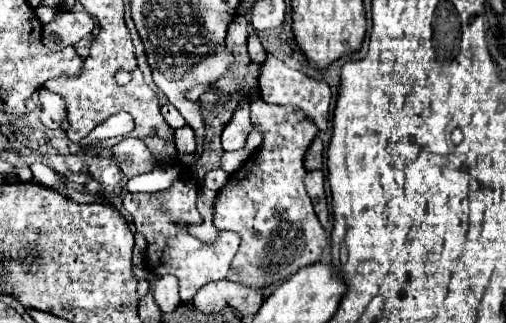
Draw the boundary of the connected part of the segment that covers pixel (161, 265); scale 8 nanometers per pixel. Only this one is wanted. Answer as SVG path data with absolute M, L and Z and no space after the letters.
M183 173L167 191L161 193L127 193L123 197L123 207L133 217L137 231L147 239L147 265L155 275L175 275L179 279L179 295L183 303L193 301L195 293L207 285L209 281L225 279L229 273L229 265L239 247L239 235L231 231L221 231L215 245L205 245L199 239L187 233L189 223L203 223L201 215L195 209L199 185L191 177L191 173Z

